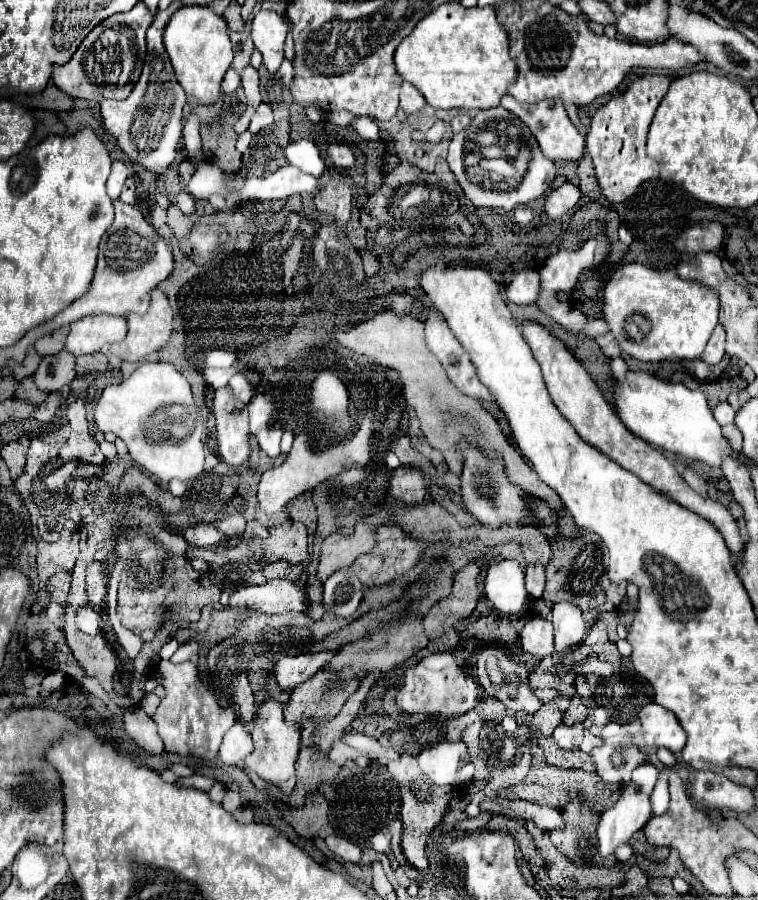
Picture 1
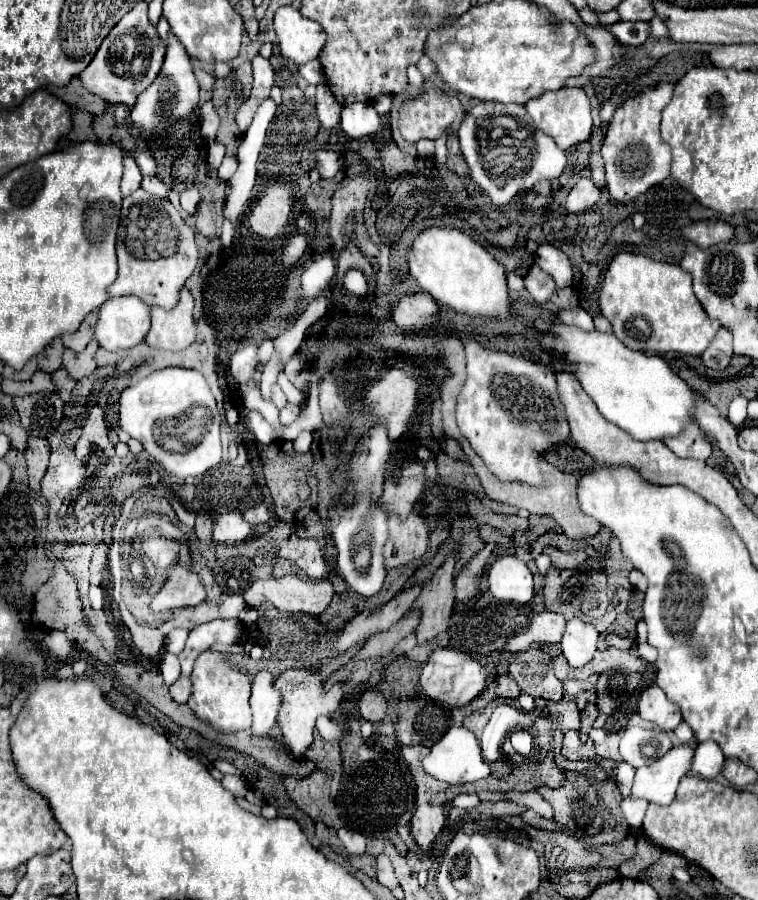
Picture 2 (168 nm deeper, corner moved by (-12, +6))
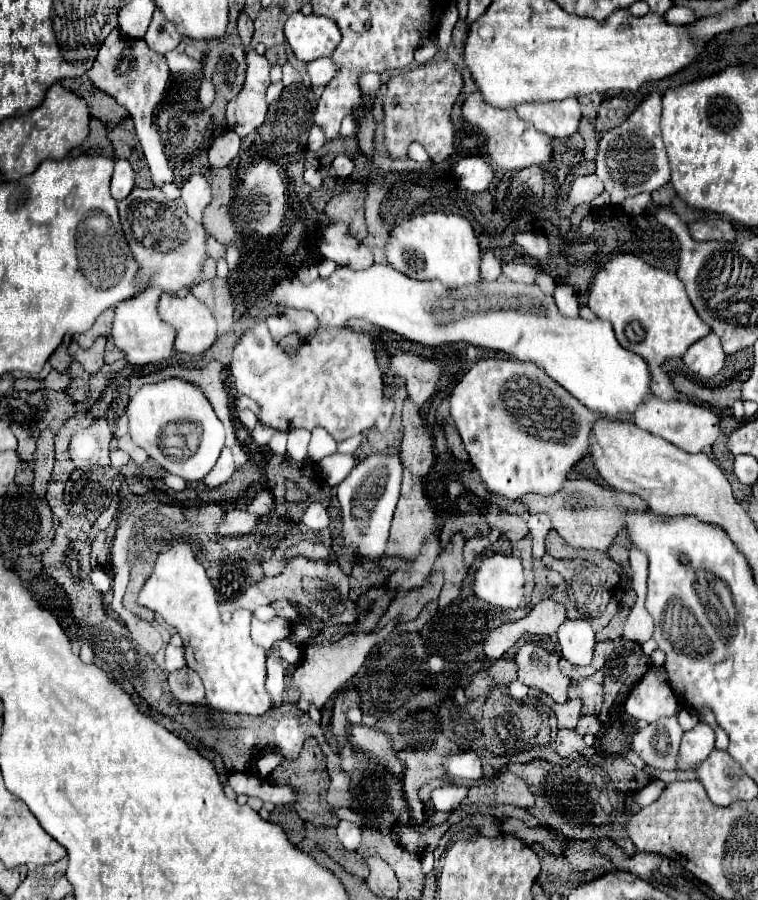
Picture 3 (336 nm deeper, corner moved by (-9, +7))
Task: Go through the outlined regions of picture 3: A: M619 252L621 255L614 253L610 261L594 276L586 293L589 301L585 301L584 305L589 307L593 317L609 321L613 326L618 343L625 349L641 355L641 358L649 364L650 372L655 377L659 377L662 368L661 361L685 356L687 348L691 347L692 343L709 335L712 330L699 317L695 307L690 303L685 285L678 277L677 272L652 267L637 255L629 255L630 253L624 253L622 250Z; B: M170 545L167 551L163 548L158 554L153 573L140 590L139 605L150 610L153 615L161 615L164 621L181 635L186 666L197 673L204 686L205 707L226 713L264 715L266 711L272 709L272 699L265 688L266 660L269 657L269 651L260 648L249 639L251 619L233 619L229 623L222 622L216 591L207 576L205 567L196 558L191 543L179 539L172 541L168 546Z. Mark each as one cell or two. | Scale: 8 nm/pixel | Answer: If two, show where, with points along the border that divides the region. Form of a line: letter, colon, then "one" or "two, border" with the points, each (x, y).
A: one
B: one

